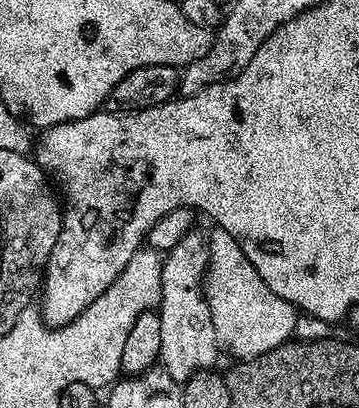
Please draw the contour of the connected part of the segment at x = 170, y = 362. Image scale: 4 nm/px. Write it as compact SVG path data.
M200 230L188 231L177 245L164 252L161 264L161 301L159 314L159 363L167 373L171 373L174 381L184 384L195 373L210 370L219 356L219 344L215 337L213 310L209 308L209 300L205 298L205 272L209 269L209 244L206 236L201 236Z

